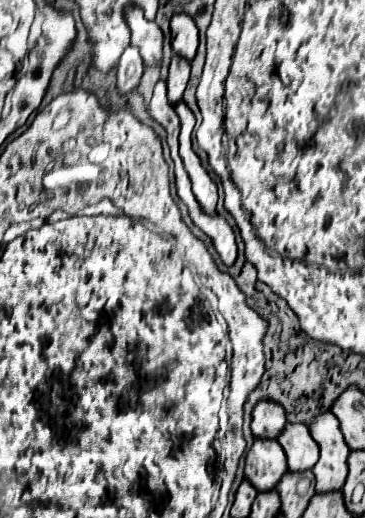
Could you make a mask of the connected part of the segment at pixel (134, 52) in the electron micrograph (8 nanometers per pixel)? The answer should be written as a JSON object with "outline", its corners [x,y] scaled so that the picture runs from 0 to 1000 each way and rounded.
{"outline":[[[342,93],[326,116],[321,131],[321,170],[326,181],[364,178],[381,166],[381,154],[392,147],[392,116],[381,108],[375,93]]]}

